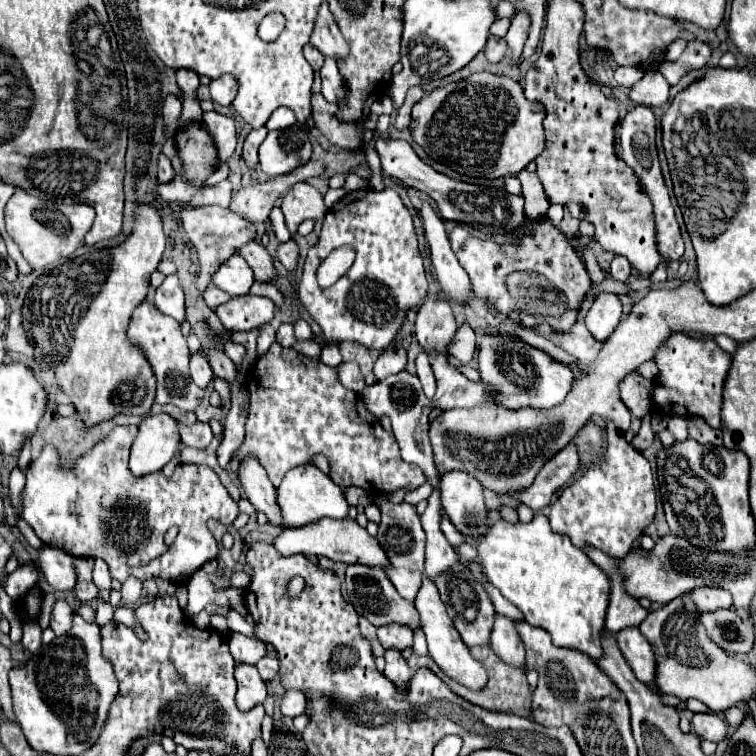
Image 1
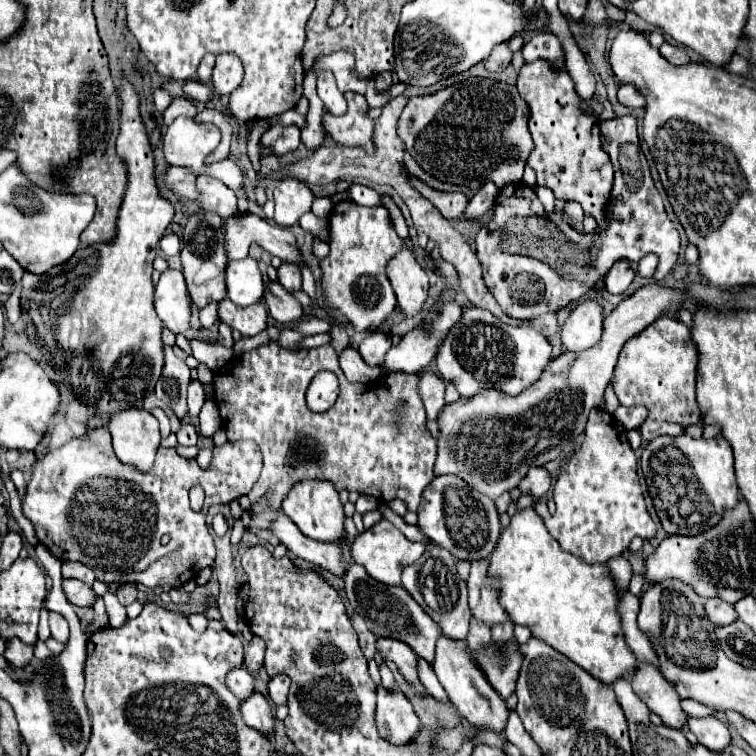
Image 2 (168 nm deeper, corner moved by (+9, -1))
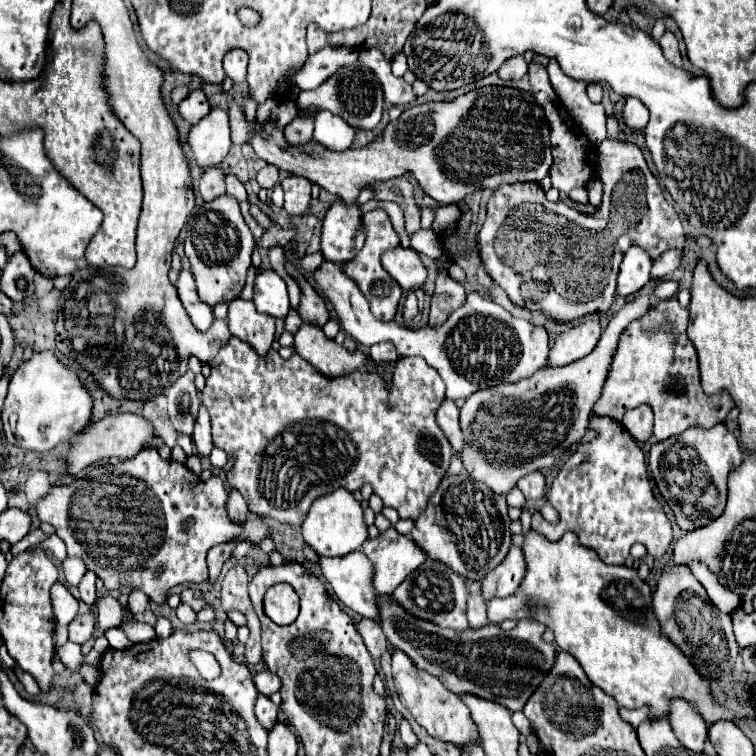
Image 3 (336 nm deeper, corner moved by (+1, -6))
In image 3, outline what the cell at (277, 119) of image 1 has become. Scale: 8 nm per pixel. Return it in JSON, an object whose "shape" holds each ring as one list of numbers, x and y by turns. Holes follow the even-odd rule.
{"shape":[[303,112,301,116,309,118,315,124,313,138,317,144,321,144,329,150,335,150,335,152,343,152,351,146,355,132,339,116,333,116,331,112,317,112,317,114]]}

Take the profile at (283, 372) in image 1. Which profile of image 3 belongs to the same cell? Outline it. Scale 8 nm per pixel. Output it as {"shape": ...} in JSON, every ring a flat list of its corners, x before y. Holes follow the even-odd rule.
{"shape":[[235,336,229,340,229,344,225,348,221,348,221,352,213,360,209,360,209,366,211,366,211,376,207,378,207,386,203,390,203,400,201,402,205,404,205,408,209,410,209,416,211,416,213,444,223,448,225,452,235,452,237,460,235,460,233,468,227,472,227,482,231,484,231,488,235,488,243,494,249,510,257,516,269,516,277,522,299,526,301,520,305,518,305,512,309,510,309,504,313,504,315,498,325,496,325,494,337,490,339,486,353,492,353,490,359,490,363,484,371,484,373,492,383,500,385,506,395,508,401,518,417,520,421,516,421,512,425,512,425,506,429,504,429,498,433,496,439,482,447,474,449,460,451,460,451,444,443,436,443,432,439,430,439,426,435,422,435,412,437,412,441,400,445,398,445,384,443,384,441,376,437,376,437,370,431,368,425,360,421,360,417,356,415,358,399,358,399,364,395,368,395,376,393,376,393,382,391,382,389,390,387,390,383,378,373,376,369,372,363,372,363,374,357,374,357,376,327,378,327,376,319,374,315,368,311,368,297,354,293,354,289,360,283,360,275,350,269,350,265,356,259,356,253,348,249,348,249,344,245,344,243,340,239,340]]}

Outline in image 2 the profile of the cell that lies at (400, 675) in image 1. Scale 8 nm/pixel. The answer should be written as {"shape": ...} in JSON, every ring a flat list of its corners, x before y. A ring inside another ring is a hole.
{"shape":[[383,687,377,689,377,727,379,735,393,745,413,743,413,739,417,739,421,723,397,687,393,693]]}

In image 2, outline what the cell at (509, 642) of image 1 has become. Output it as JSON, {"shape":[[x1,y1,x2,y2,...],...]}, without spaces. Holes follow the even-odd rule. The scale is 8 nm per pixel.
{"shape":[[489,559,473,561,471,575,467,579,469,607,477,619,487,625,503,623,507,613,499,603,499,581,489,581]]}

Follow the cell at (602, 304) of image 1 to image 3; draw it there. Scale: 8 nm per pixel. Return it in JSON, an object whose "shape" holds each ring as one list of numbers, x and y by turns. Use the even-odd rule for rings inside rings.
{"shape":[[595,318,571,326,555,338,555,346,551,348,547,364,565,366,573,360,585,358,595,350,599,338,601,338,601,326,599,320]]}

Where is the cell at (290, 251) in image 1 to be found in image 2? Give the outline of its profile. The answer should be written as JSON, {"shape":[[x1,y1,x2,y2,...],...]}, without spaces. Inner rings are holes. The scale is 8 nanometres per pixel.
{"shape":[[281,263,279,267,279,281,281,285,289,291,289,293,295,293,301,289,301,269,291,265,291,263]]}

